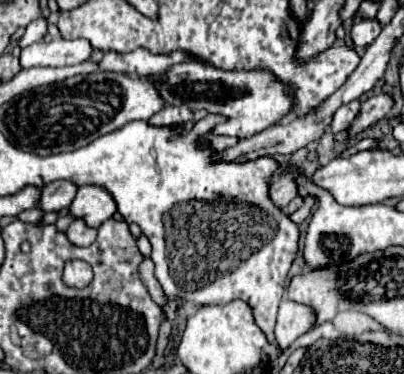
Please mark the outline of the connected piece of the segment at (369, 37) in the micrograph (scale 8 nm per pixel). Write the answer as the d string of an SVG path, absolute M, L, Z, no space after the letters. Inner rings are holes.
M363 19L353 25L351 39L357 47L369 47L377 39L379 31L381 31L381 25L377 23L377 19Z

